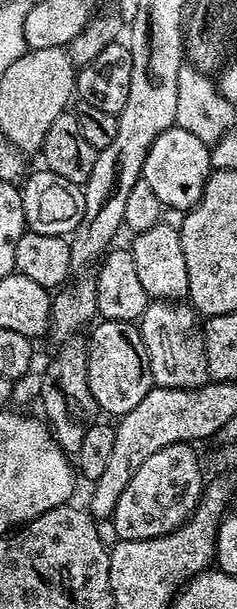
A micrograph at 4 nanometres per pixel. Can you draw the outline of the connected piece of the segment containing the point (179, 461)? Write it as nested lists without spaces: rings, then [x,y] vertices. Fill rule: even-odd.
[[[175,442],[142,460],[134,480],[126,484],[126,492],[118,496],[111,521],[117,539],[150,540],[174,532],[196,511],[200,496],[204,493],[206,477],[200,471],[200,458],[187,442]]]

